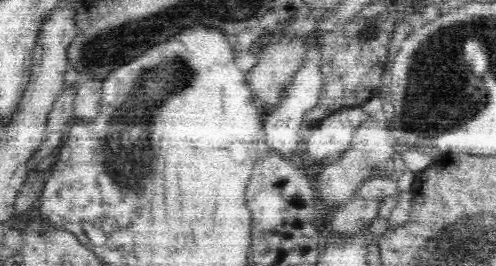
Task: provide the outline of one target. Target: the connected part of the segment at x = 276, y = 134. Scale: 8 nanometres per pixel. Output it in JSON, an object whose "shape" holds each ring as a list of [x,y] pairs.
{"shape":[[[317,42],[309,43],[308,48],[306,49],[306,54],[304,55],[303,65],[294,73],[292,80],[284,89],[285,95],[282,95],[282,99],[278,105],[268,109],[262,117],[264,124],[263,132],[267,133],[267,137],[263,138],[267,139],[267,141],[262,142],[267,144],[267,147],[269,147],[271,151],[277,151],[277,154],[281,154],[285,159],[289,159],[289,157],[293,155],[295,147],[299,145],[299,139],[301,139],[301,137],[299,137],[299,131],[301,131],[301,125],[304,123],[303,115],[305,115],[306,111],[315,107],[319,101],[323,85],[323,76],[321,76],[321,68],[319,68],[319,57],[321,57],[321,48],[319,48],[319,44],[317,44]]]}

